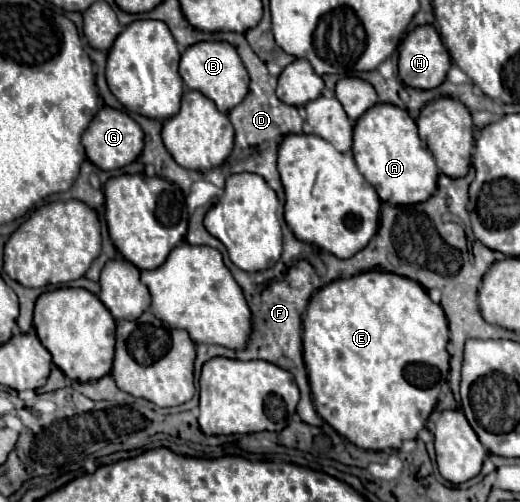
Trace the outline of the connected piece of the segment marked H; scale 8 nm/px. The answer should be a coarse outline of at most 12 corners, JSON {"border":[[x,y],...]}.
{"border":[[433,25],[407,33],[399,47],[405,85],[443,83],[449,51]]}

